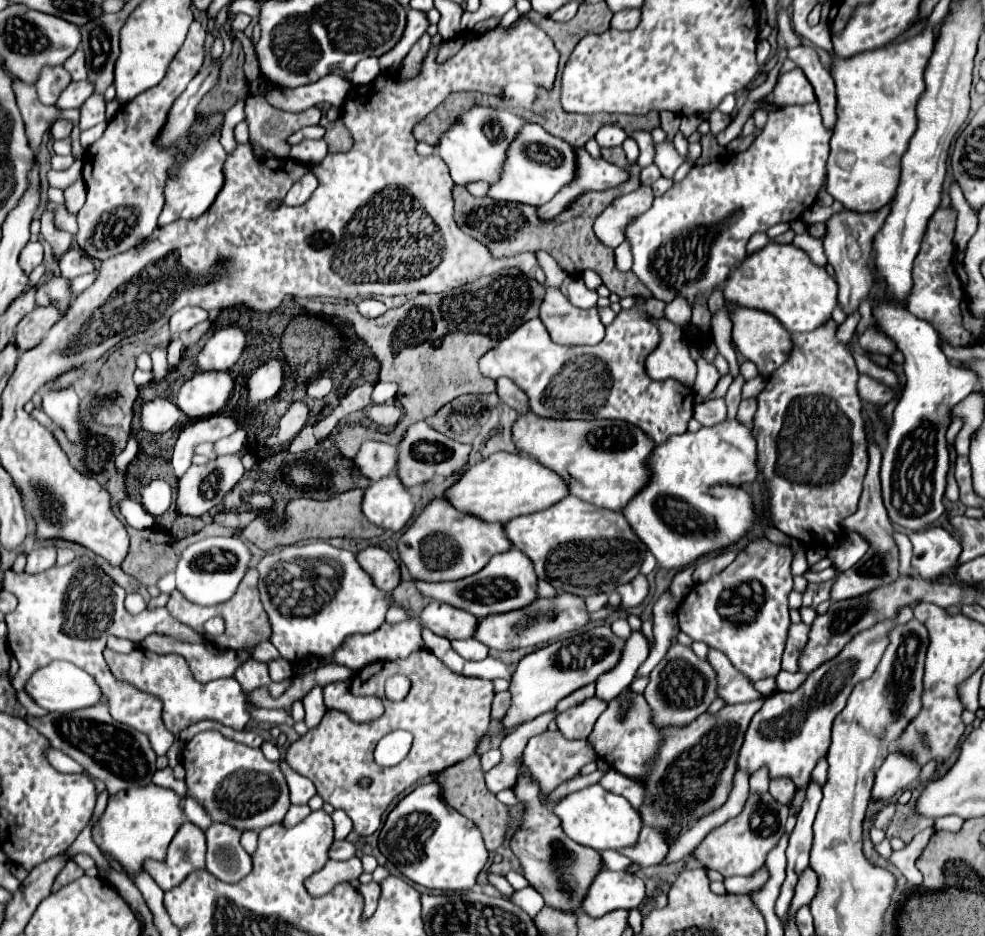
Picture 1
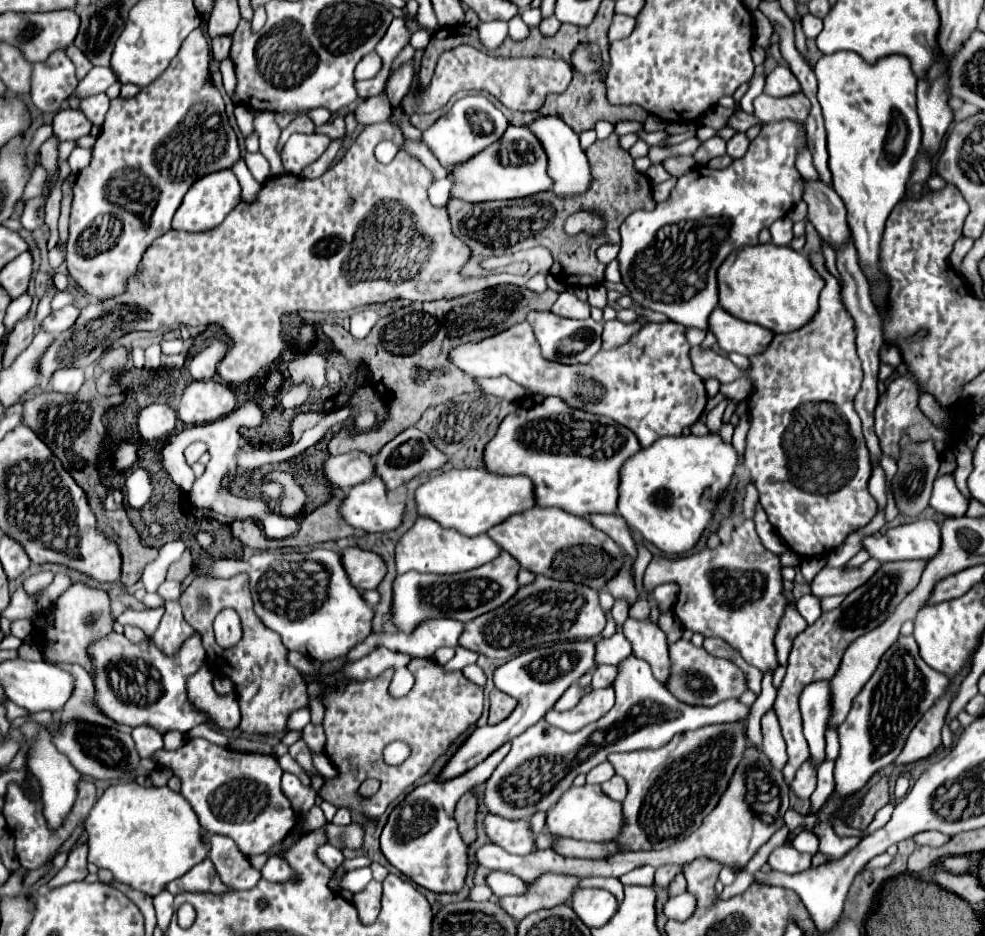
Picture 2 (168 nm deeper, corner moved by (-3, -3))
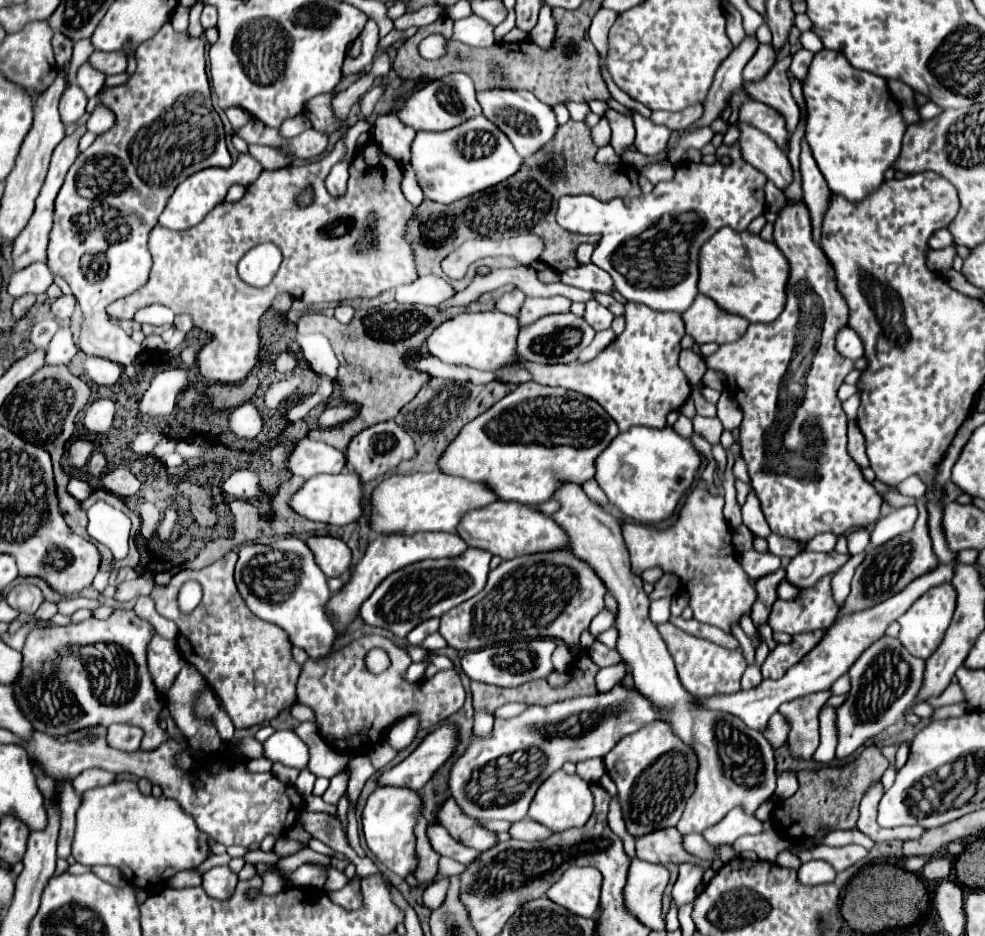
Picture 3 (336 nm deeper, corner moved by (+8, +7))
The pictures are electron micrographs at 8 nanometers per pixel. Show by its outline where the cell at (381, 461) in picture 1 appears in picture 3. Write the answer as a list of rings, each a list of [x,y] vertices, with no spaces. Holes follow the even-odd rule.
[[[310,438],[300,440],[288,458],[288,470],[302,478],[312,478],[318,474],[338,474],[344,468],[344,452],[334,450],[326,442],[314,442]]]

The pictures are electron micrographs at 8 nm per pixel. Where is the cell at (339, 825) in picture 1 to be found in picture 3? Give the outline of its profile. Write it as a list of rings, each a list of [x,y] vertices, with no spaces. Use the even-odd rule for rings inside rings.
[[[342,772],[342,774],[338,774],[338,776],[334,776],[332,780],[330,780],[330,786],[328,786],[328,790],[324,792],[324,802],[328,802],[328,804],[338,804],[338,800],[342,798],[342,794],[346,792],[346,782],[348,782],[348,776],[346,776],[346,772]]]

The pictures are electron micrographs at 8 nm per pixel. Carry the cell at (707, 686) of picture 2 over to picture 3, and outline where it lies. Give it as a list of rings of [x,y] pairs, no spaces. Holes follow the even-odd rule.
[[[672,622],[660,624],[658,632],[662,634],[662,638],[668,646],[668,652],[672,654],[672,658],[676,662],[676,670],[678,670],[678,678],[680,678],[682,686],[692,696],[700,698],[700,696],[712,696],[718,692],[730,694],[730,692],[740,690],[740,678],[746,670],[746,660],[742,656],[742,650],[726,650],[704,638],[690,636],[684,630],[672,626]]]

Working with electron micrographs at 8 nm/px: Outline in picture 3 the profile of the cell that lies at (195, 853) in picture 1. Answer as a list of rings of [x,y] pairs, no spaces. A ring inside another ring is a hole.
[[[216,866],[202,874],[202,888],[208,896],[226,900],[234,894],[234,888],[238,884],[238,876],[228,866]]]

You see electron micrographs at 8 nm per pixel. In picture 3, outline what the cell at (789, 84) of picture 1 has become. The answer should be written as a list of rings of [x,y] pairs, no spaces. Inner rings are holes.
[[[760,44],[758,50],[756,50],[756,54],[752,56],[752,60],[744,68],[744,80],[746,82],[758,82],[758,80],[762,80],[772,70],[774,64],[776,64],[774,48],[770,44]]]

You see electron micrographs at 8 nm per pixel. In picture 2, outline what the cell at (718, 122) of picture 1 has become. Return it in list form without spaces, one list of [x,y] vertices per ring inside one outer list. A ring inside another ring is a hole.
[[[737,110],[731,118],[729,118],[729,126],[735,128],[737,132],[745,132],[751,126],[761,126],[761,120],[757,120],[755,114],[747,114],[743,110]]]

